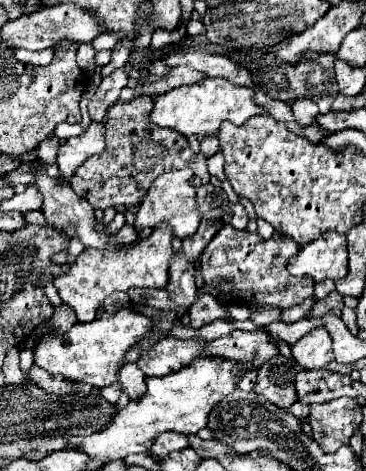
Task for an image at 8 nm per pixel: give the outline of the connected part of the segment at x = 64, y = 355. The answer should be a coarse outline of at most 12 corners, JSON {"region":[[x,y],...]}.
{"region":[[133,310],[103,312],[33,348],[39,368],[105,388],[151,328]]}

